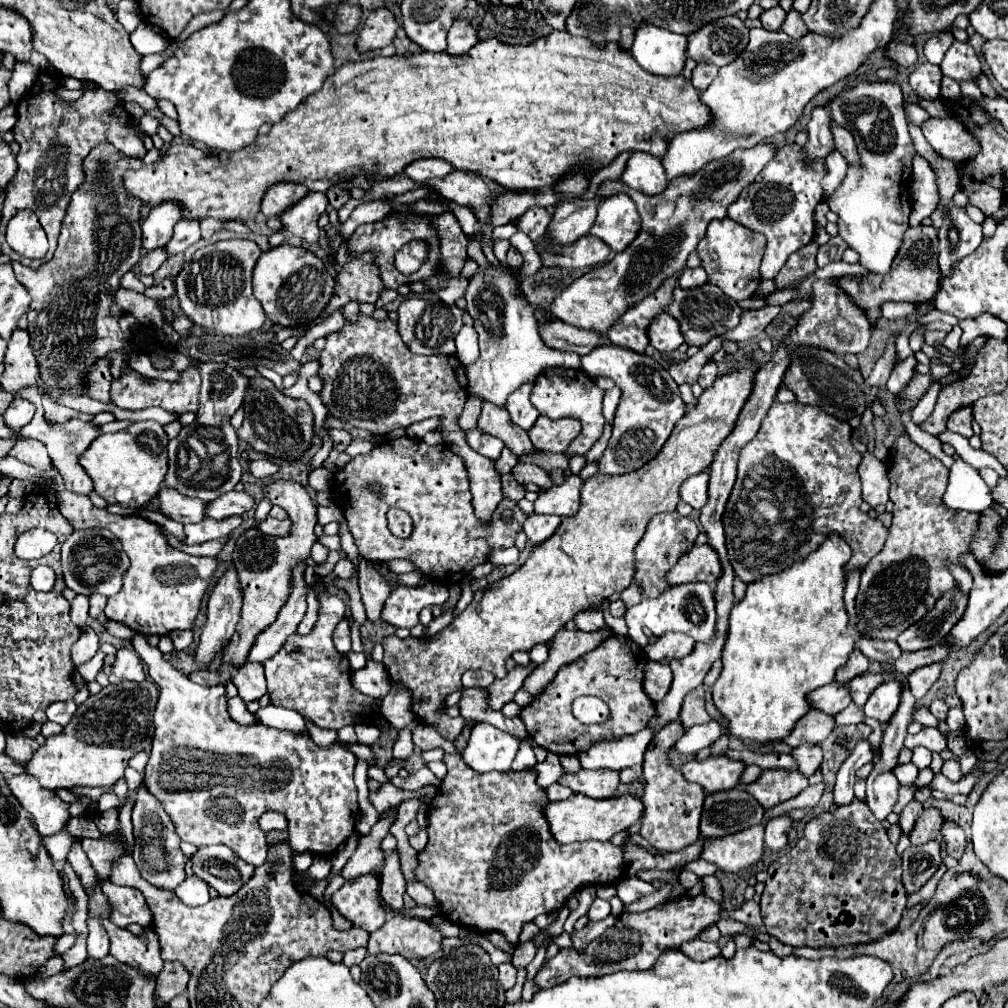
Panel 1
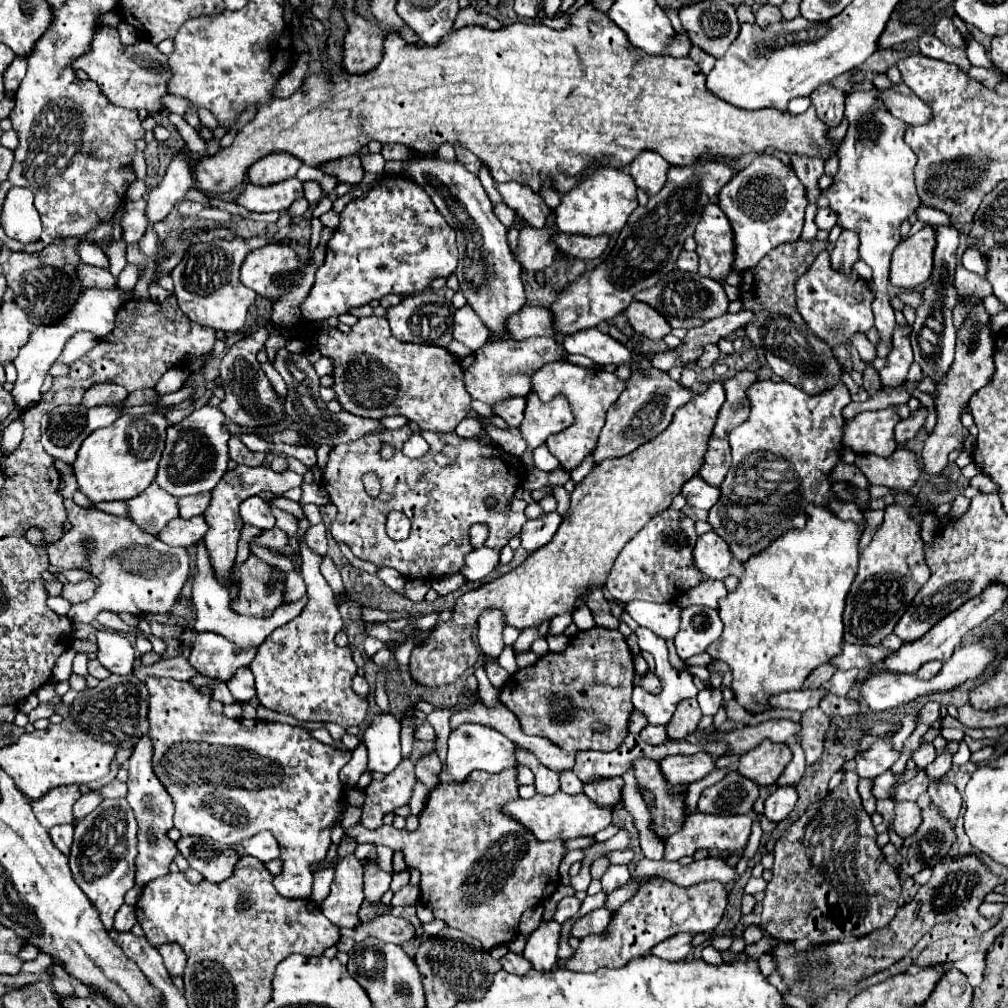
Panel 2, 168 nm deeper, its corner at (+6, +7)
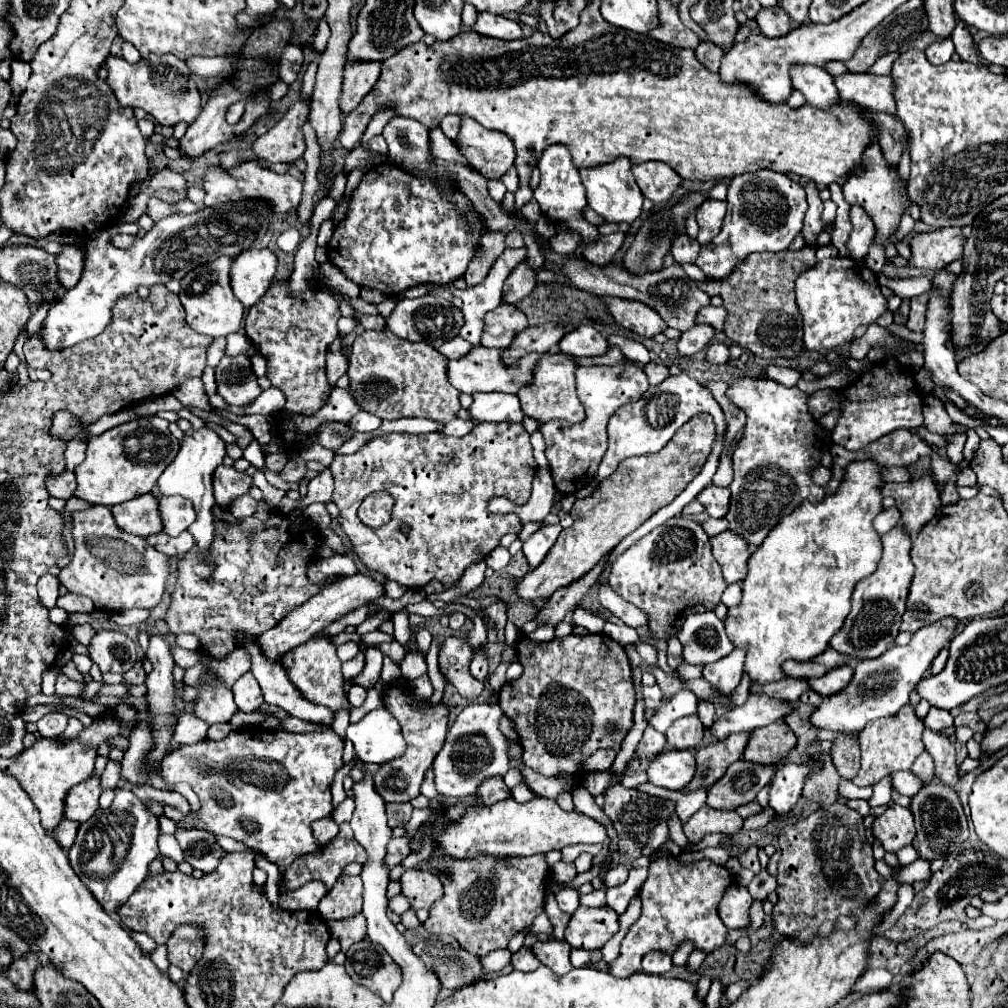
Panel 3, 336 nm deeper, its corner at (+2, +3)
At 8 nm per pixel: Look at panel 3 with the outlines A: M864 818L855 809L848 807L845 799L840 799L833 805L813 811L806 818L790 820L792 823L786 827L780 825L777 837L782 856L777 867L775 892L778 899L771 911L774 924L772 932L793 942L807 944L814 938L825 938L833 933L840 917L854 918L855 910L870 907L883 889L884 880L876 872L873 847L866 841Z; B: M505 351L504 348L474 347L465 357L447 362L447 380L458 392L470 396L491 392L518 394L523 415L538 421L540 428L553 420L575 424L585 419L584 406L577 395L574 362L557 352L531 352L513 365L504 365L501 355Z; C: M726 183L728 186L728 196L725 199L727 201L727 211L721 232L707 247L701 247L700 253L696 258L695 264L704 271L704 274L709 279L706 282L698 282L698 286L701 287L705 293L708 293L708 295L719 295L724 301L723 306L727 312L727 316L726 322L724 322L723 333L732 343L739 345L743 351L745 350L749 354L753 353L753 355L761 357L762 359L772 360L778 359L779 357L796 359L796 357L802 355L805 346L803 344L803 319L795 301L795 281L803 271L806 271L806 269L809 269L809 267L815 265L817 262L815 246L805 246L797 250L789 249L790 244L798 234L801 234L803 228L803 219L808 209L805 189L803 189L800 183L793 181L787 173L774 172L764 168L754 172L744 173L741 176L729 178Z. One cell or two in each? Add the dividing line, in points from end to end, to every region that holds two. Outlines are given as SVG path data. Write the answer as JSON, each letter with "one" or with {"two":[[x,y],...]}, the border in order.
{"A":"one","B":{"two":[[543,354],[537,361],[533,371],[533,381],[529,385],[523,386],[516,393]]},"C":{"two":[[788,248],[777,252],[754,251],[724,277],[709,280]]}}

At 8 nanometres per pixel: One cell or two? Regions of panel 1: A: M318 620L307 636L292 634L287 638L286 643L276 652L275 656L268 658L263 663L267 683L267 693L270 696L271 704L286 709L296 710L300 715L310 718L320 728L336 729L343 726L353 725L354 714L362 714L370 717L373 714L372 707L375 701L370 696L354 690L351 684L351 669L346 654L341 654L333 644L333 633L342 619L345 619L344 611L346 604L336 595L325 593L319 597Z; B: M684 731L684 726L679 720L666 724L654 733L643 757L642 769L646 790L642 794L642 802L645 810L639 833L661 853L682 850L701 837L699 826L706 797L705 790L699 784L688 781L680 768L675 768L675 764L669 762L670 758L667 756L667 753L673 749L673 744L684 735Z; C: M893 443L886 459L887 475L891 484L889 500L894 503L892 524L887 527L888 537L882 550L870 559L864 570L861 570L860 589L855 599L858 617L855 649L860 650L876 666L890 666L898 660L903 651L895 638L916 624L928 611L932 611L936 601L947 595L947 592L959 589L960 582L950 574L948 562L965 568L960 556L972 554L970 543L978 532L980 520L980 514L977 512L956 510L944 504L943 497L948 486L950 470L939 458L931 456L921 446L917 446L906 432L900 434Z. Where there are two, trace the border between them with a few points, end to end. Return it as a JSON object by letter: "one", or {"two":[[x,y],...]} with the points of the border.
{"A":"one","B":"one","C":{"two":[[858,635],[862,634],[871,638],[894,640]]}}

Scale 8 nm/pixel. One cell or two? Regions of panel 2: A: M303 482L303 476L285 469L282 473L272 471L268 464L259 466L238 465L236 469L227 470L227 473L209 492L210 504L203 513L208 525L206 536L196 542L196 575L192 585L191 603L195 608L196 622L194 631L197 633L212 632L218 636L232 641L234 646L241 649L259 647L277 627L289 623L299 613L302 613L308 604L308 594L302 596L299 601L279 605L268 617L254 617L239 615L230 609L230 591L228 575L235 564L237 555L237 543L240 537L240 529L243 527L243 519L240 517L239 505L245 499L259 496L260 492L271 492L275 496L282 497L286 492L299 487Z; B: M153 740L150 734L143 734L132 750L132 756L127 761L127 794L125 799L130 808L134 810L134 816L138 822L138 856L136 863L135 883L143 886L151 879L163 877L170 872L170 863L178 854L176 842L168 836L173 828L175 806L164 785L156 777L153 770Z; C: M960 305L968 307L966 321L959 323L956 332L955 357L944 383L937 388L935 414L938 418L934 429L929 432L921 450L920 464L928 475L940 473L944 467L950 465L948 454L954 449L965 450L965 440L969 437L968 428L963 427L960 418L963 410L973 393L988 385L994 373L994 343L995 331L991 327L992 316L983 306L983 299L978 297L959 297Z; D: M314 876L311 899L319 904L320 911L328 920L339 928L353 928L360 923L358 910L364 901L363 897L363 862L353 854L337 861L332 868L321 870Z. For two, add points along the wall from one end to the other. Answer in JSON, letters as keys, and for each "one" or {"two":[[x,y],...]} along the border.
{"A":{"two":[[203,539],[216,577],[228,587]]},"B":"one","C":"one","D":{"two":[[334,866],[329,890],[318,903]]}}

